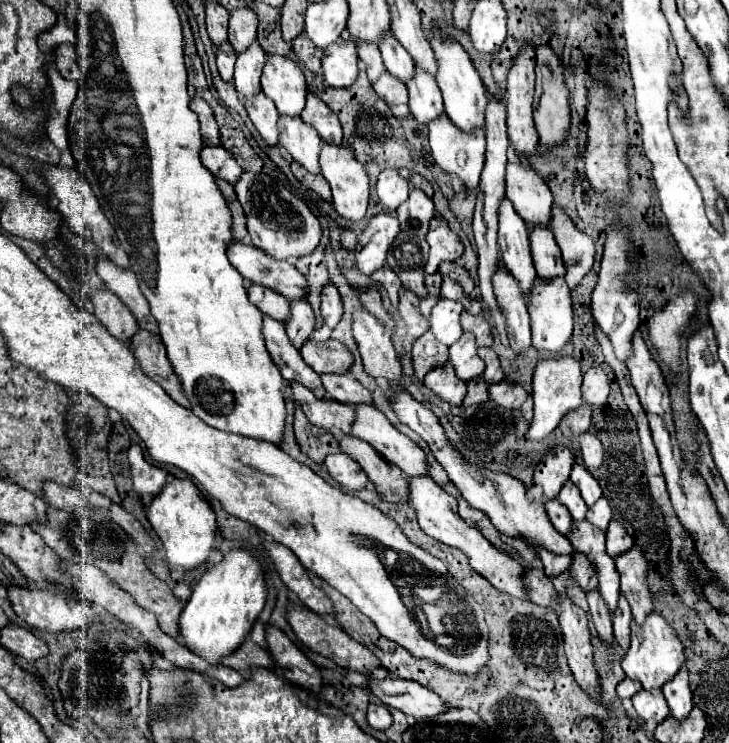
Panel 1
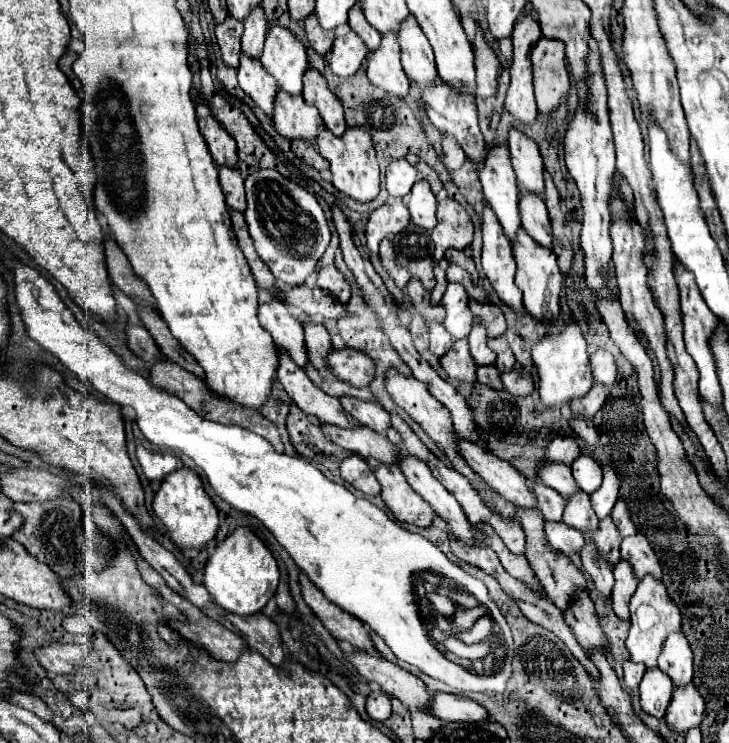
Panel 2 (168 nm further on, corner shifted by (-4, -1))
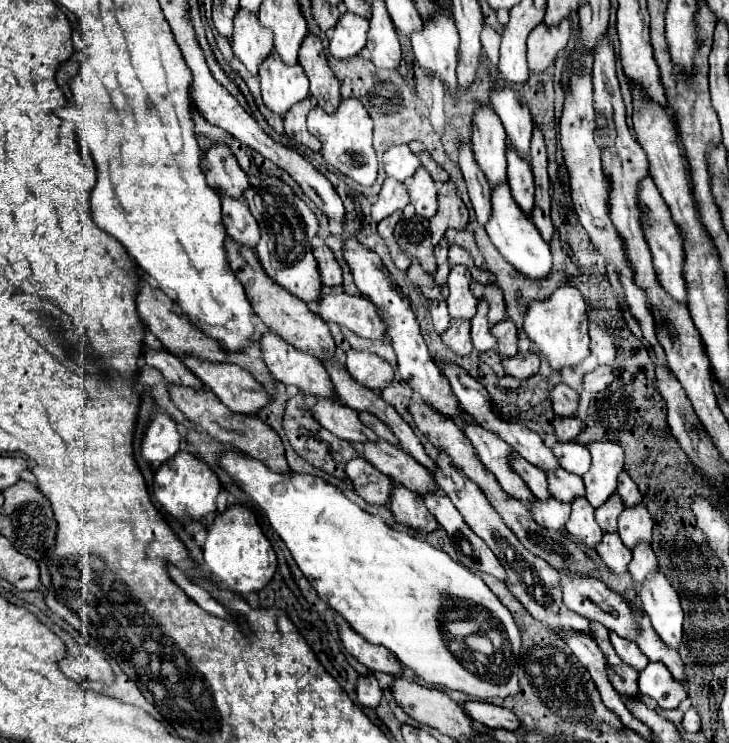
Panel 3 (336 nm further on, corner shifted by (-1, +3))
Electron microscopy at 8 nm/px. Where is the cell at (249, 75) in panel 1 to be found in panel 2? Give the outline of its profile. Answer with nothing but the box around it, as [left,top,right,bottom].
[242,8,266,60]

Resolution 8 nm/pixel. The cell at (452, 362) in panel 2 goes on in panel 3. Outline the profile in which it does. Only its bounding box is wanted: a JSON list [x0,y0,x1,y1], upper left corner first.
[441,320,473,356]

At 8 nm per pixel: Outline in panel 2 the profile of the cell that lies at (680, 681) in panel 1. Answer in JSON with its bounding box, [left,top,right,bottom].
[658,632,692,684]

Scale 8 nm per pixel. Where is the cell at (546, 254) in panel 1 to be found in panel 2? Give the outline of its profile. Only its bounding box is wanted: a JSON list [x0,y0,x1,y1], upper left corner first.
[520,194,552,250]

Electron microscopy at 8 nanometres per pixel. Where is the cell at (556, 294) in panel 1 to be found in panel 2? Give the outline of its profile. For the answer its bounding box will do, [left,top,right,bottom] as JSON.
[514,230,564,320]

